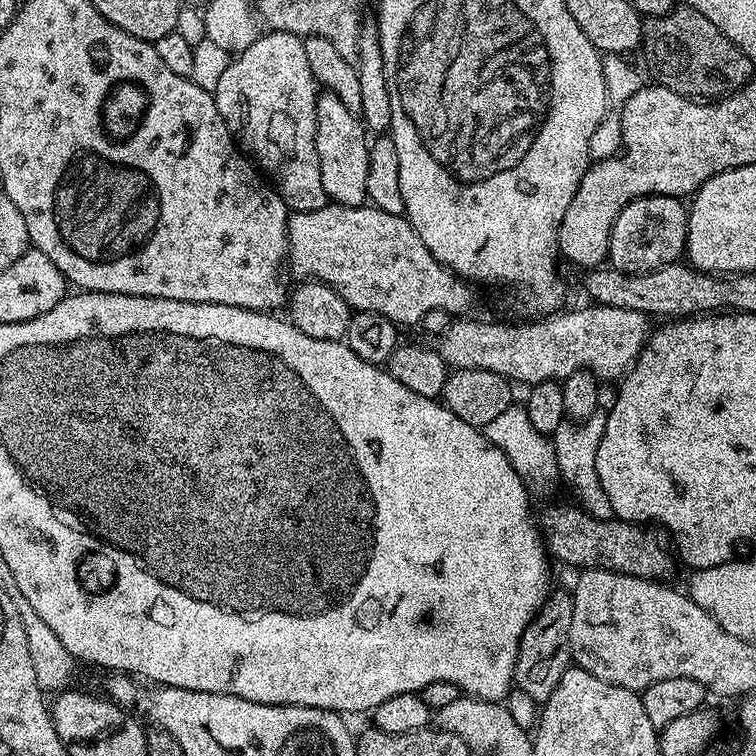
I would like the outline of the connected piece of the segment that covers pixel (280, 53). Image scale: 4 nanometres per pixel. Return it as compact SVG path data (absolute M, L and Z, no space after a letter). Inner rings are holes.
M265 31L245 52L230 60L218 79L214 95L218 114L222 114L228 129L238 134L243 151L270 177L285 206L292 212L322 210L322 206L329 203L329 198L322 186L316 149L318 85L310 70L310 58L306 58L304 40L289 32Z

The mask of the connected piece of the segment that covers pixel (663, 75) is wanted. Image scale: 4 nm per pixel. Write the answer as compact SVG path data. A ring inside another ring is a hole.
M676 6L661 17L645 19L643 52L652 71L651 79L689 98L729 96L754 76L754 61L738 50L738 46L734 46L734 42L730 42L714 22L710 22L710 18L698 14L698 10L693 8Z

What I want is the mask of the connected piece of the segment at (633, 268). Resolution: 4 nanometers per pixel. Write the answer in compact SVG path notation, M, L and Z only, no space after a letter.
M639 196L618 214L610 234L608 260L619 272L653 272L667 264L677 263L685 255L688 246L688 208L683 199L674 196Z

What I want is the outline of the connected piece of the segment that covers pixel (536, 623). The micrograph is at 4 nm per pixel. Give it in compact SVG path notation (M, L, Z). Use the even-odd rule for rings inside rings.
M553 591L544 602L544 607L537 612L530 626L524 631L520 643L520 653L516 659L515 687L521 688L537 702L543 702L554 694L562 674L573 667L570 650L570 618L572 617L571 591Z

